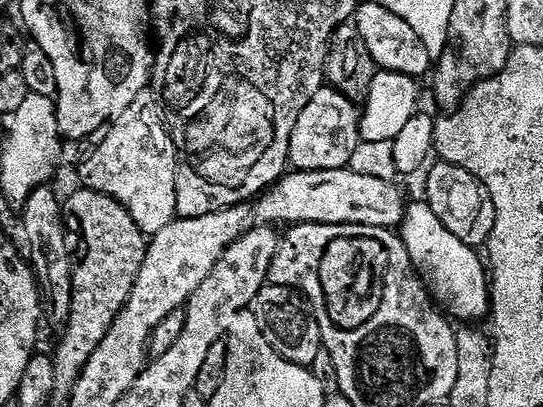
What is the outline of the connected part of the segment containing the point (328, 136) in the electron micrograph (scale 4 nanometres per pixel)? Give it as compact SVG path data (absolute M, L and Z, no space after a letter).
M331 86L320 88L318 94L310 98L310 102L304 107L294 126L288 151L291 167L302 172L325 172L349 167L354 150L362 143L361 115L361 109L335 88Z

